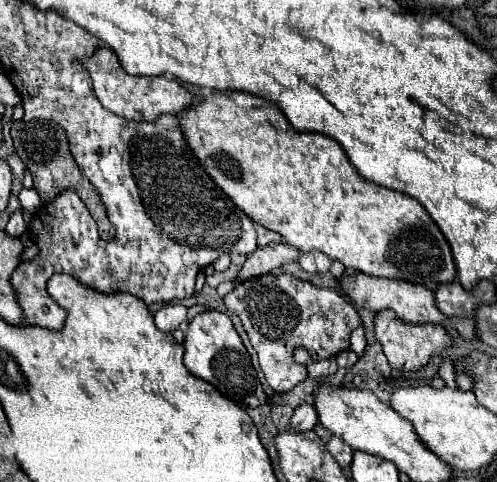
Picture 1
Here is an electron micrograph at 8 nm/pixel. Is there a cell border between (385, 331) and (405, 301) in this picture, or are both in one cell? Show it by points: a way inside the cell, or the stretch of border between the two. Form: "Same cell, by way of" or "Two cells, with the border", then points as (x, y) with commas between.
Two cells, with the border (376, 313), (390, 309), (396, 313), (400, 320), (409, 323), (409, 325), (439, 324), (450, 331)

